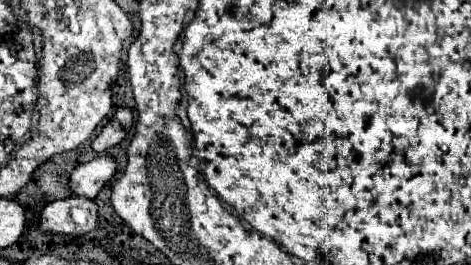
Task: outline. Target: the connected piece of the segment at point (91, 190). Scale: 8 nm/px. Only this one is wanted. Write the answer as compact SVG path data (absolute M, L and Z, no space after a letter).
M99 155L97 159L77 165L73 169L69 177L69 187L73 195L93 199L103 189L103 185L113 177L115 169L117 169L117 163L113 157Z

